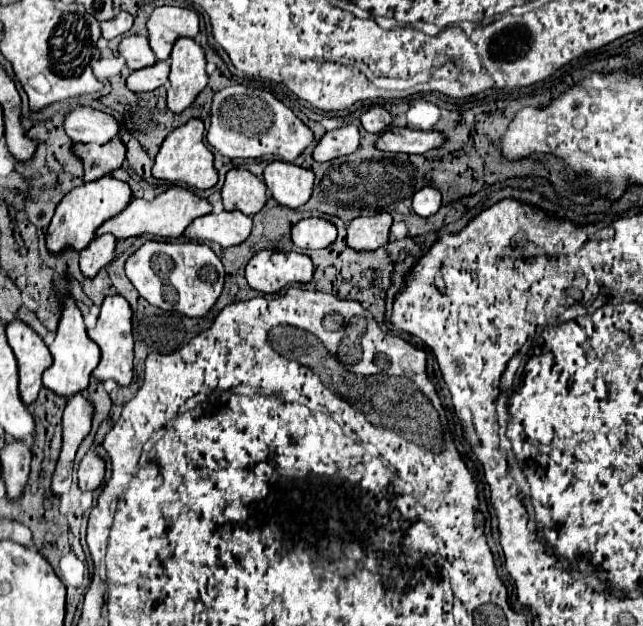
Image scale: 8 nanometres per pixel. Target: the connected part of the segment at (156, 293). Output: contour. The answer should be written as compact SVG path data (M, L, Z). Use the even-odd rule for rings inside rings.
M147 241L125 261L125 275L137 293L151 305L165 311L179 311L187 317L207 315L207 311L215 305L225 279L219 257L209 245L195 241Z

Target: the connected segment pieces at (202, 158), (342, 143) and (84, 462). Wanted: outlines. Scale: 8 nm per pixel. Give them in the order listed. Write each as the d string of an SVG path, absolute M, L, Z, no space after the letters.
M191 119L185 125L173 129L163 141L155 157L153 177L169 183L185 181L189 187L195 187L195 189L211 189L217 183L217 171L213 167L213 153L207 149L203 141L203 133L205 133L203 121L197 121L197 119Z
M345 125L327 131L313 149L315 161L329 161L341 155L351 155L359 145L359 129L355 125Z
M87 451L79 463L77 475L79 475L79 489L81 491L95 491L103 481L105 461L95 451Z

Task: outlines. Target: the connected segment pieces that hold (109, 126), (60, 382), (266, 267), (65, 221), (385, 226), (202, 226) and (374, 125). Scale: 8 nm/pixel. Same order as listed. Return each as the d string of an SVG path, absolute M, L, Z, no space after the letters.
M77 107L63 119L63 129L73 143L103 145L119 135L119 123L93 107Z
M57 277L55 281L57 281L57 285L55 285L57 293L65 299L65 309L63 309L63 315L61 315L61 321L59 321L57 337L49 345L49 351L51 351L51 357L53 357L53 365L43 373L43 387L51 389L59 397L69 399L69 397L73 397L77 393L83 393L87 389L91 371L99 363L99 349L87 337L83 317L81 317L81 313L79 313L79 309L75 305L75 301L67 295L67 281L65 281L65 277Z
M259 251L245 267L245 279L251 289L261 293L277 293L289 283L309 283L313 263L301 253Z
M109 175L93 181L93 183L85 183L79 185L77 189L73 189L71 193L65 195L65 199L61 201L61 205L57 205L55 215L47 227L47 235L45 235L45 245L47 251L53 255L63 253L67 247L73 251L81 251L89 245L89 241L95 237L97 227L107 221L109 217L121 213L121 209L125 209L125 205L131 201L131 189L127 183L117 181Z
M375 213L371 217L357 217L347 225L347 245L351 249L375 251L389 239L391 215Z
M221 211L197 217L187 229L185 237L195 241L213 241L221 247L241 245L251 233L251 217L241 211Z
M371 107L361 115L361 125L369 133L381 133L391 123L391 115L383 107Z

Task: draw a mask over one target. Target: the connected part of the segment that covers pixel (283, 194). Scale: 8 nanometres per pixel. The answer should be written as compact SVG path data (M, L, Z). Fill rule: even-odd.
M273 161L267 165L263 181L279 205L297 209L311 197L315 175L309 169L297 167L285 161Z

